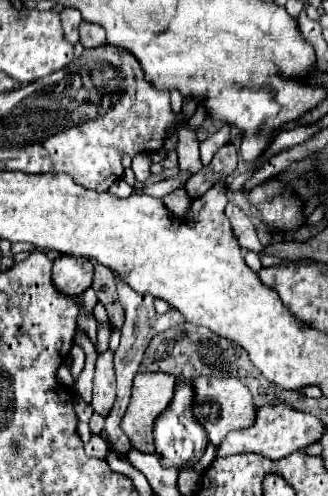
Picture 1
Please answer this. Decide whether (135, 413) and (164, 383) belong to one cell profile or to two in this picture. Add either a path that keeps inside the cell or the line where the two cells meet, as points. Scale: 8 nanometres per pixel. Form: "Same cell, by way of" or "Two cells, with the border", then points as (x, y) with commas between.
Same cell, by way of (135, 411)

